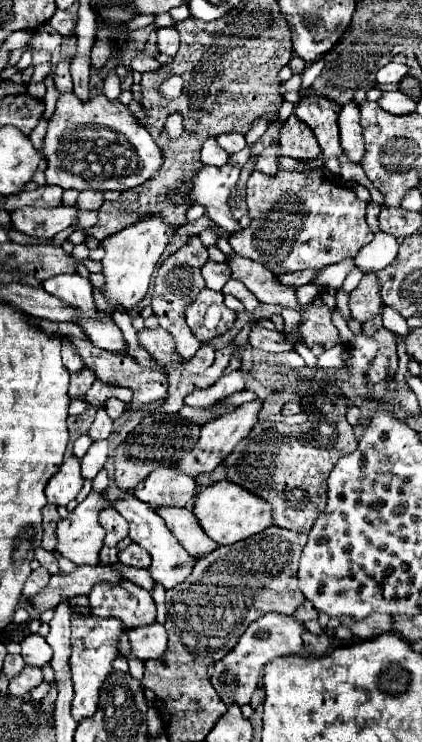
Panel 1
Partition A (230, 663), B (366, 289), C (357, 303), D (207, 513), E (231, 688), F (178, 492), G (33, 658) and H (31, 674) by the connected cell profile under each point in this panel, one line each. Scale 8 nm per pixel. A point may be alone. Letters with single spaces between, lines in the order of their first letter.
A E
B C
D
F
G
H

